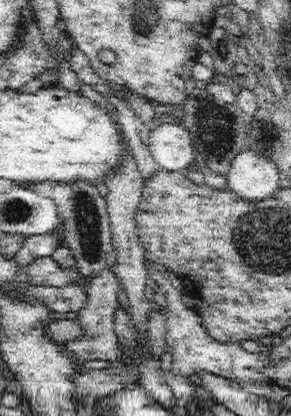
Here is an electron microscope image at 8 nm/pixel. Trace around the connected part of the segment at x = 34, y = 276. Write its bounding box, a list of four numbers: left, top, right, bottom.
[25,256,79,288]

